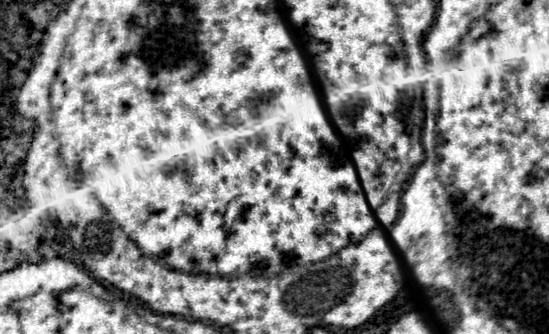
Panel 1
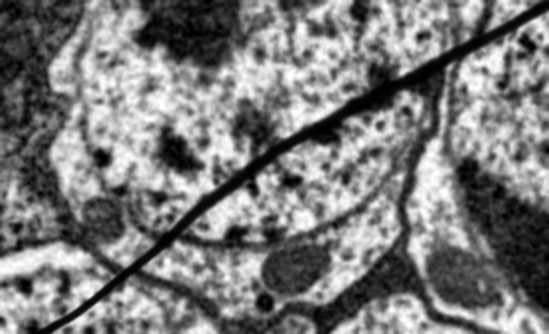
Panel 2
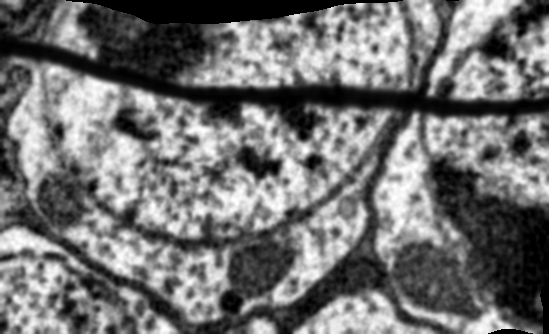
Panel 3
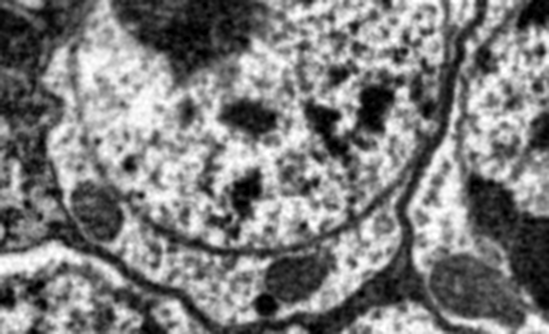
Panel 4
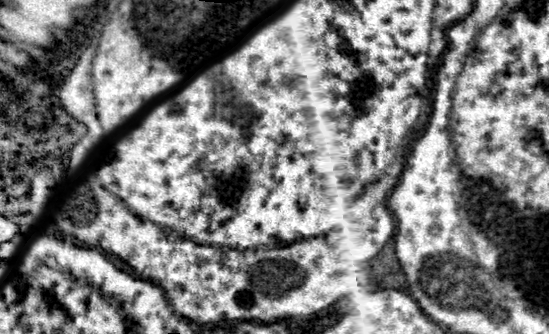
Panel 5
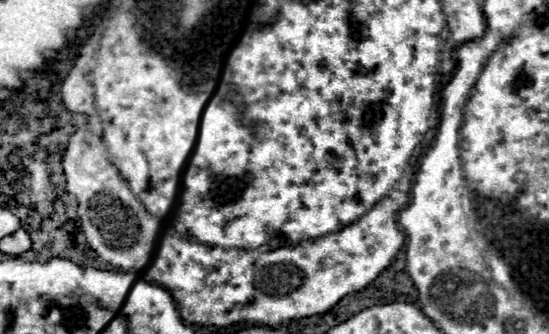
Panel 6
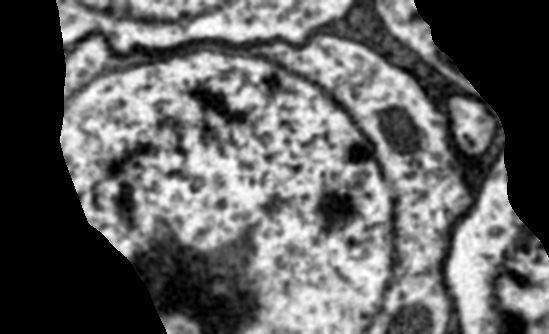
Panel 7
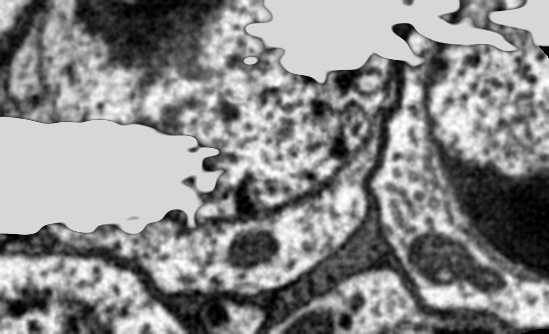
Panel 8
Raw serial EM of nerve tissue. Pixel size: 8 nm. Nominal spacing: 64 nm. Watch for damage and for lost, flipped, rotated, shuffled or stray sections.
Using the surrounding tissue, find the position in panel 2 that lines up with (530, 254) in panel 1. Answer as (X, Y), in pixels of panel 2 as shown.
(543, 232)

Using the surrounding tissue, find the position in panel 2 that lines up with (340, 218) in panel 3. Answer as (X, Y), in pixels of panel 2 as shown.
(371, 224)

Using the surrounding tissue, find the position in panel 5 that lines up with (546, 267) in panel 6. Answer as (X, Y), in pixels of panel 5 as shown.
(535, 253)

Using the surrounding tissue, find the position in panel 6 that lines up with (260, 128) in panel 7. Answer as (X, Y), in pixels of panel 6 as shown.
(332, 149)

